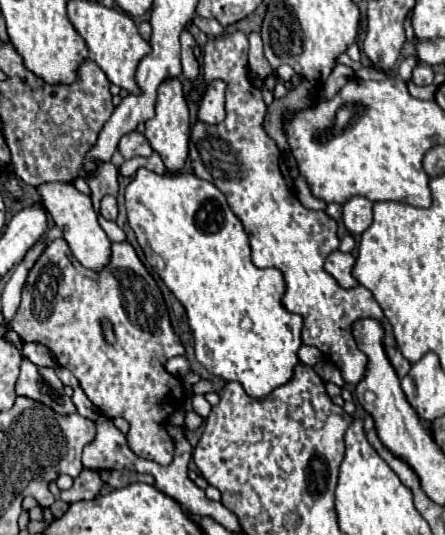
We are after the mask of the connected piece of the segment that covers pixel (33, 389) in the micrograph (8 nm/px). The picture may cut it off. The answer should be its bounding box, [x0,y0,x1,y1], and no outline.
[16,360,76,414]

